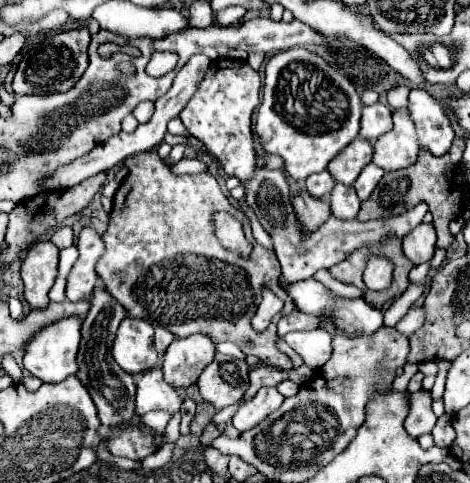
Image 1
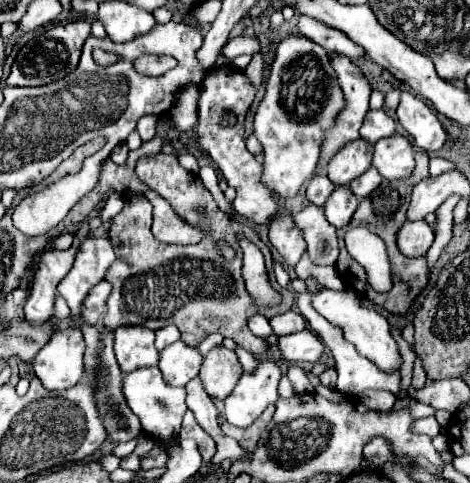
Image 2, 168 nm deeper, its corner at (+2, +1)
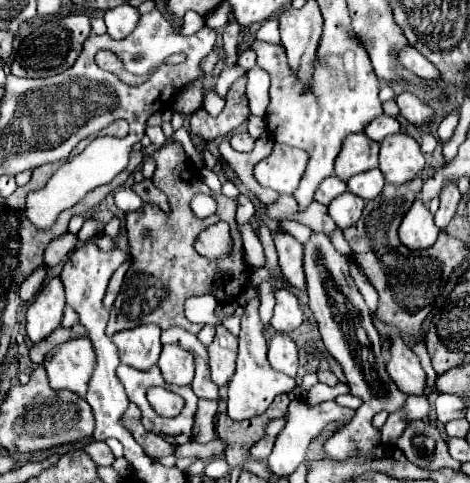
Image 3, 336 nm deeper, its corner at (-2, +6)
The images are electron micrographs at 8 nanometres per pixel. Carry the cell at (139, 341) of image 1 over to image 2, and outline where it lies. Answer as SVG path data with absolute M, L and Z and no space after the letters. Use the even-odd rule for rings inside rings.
M121 326L115 330L115 356L123 372L157 366L159 352L153 346L155 332L147 326Z

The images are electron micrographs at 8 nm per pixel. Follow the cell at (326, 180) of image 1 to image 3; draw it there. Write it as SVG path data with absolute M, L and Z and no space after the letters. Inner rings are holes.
M331 175L331 177L327 177L327 179L319 185L319 189L317 189L317 193L315 193L315 199L317 199L319 203L323 203L323 205L329 205L337 195L345 193L345 189L347 189L347 185L345 185L341 179L337 179L335 175Z

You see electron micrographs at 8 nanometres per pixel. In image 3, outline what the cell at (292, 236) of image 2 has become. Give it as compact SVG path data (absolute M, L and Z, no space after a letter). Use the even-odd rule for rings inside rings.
M275 233L275 247L279 253L279 267L281 267L281 277L285 283L297 291L305 291L305 275L303 275L303 245L287 235L287 233Z

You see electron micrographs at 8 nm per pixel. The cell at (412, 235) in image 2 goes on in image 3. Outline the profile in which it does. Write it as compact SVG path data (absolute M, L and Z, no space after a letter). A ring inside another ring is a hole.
M417 197L399 225L399 239L409 249L427 249L437 241L439 229L433 223L431 211Z

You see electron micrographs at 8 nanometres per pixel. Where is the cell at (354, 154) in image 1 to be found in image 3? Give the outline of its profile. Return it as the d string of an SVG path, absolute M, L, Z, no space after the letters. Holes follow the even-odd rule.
M363 133L349 135L343 141L343 147L337 155L335 175L341 181L349 181L353 175L377 167L377 155L379 155L379 143L371 141Z

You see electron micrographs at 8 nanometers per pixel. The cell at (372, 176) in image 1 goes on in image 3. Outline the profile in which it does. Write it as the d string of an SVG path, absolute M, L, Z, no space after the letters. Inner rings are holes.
M369 169L369 171L359 173L359 175L355 175L353 179L349 179L347 189L349 189L353 195L363 197L365 201L369 201L369 199L375 199L375 197L381 193L383 183L385 183L383 173L381 173L379 169Z

